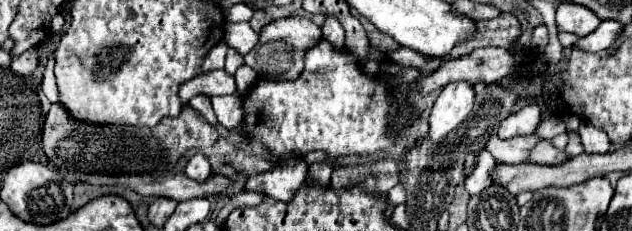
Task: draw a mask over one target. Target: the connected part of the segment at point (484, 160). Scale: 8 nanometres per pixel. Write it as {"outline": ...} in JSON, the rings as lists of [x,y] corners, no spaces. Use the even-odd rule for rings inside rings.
{"outline":[[[485,148],[480,150],[473,173],[465,179],[465,189],[469,195],[477,195],[491,185],[491,172],[497,164],[498,162]]]}

